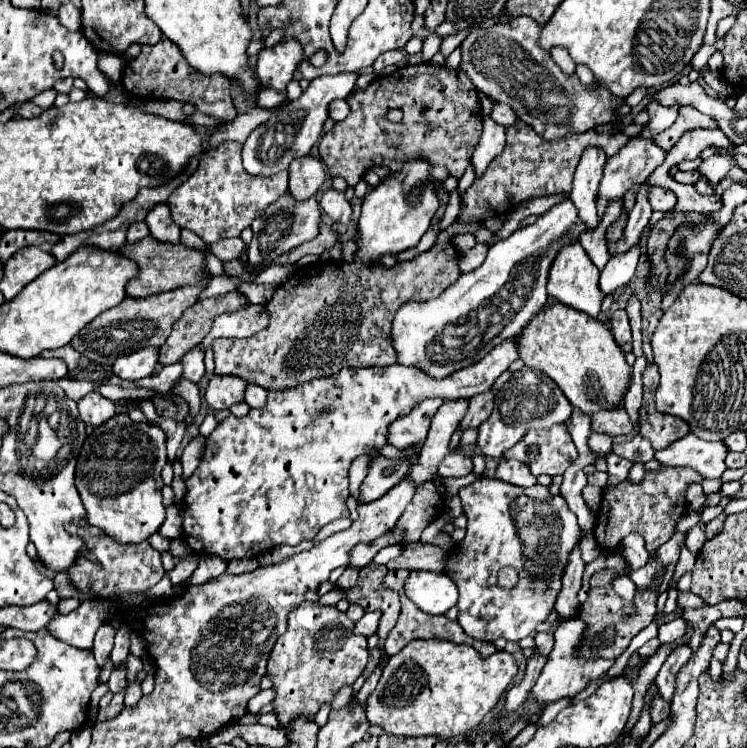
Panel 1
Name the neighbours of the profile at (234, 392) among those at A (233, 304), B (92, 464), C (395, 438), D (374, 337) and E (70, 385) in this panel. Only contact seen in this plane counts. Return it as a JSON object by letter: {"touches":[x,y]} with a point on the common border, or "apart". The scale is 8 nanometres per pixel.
{"A":"apart","B":"apart","C":"apart","D":{"touches":[233,375]},"E":"apart"}

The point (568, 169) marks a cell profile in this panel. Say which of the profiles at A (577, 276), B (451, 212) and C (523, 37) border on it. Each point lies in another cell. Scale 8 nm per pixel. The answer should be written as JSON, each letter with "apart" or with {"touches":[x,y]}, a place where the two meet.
{"A":"apart","B":{"touches":[460,211]},"C":{"touches":[552,139]}}

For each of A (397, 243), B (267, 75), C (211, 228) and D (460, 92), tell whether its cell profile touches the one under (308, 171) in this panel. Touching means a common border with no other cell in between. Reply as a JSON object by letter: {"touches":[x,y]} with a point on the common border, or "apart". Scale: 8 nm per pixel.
{"A":"apart","B":"apart","C":{"touches":[288,180]},"D":{"touches":[323,165]}}

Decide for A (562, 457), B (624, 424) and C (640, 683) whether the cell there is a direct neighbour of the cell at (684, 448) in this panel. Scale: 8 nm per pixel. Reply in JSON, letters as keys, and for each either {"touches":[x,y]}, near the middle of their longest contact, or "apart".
{"A":"apart","B":"apart","C":"apart"}

